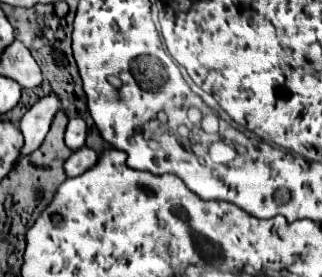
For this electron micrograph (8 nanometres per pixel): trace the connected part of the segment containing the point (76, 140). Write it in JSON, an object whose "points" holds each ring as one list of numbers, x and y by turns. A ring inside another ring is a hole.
{"points":[[72,118,66,126,66,136,64,136,64,144,70,150,80,150,84,146,86,140,86,124,82,118]]}

